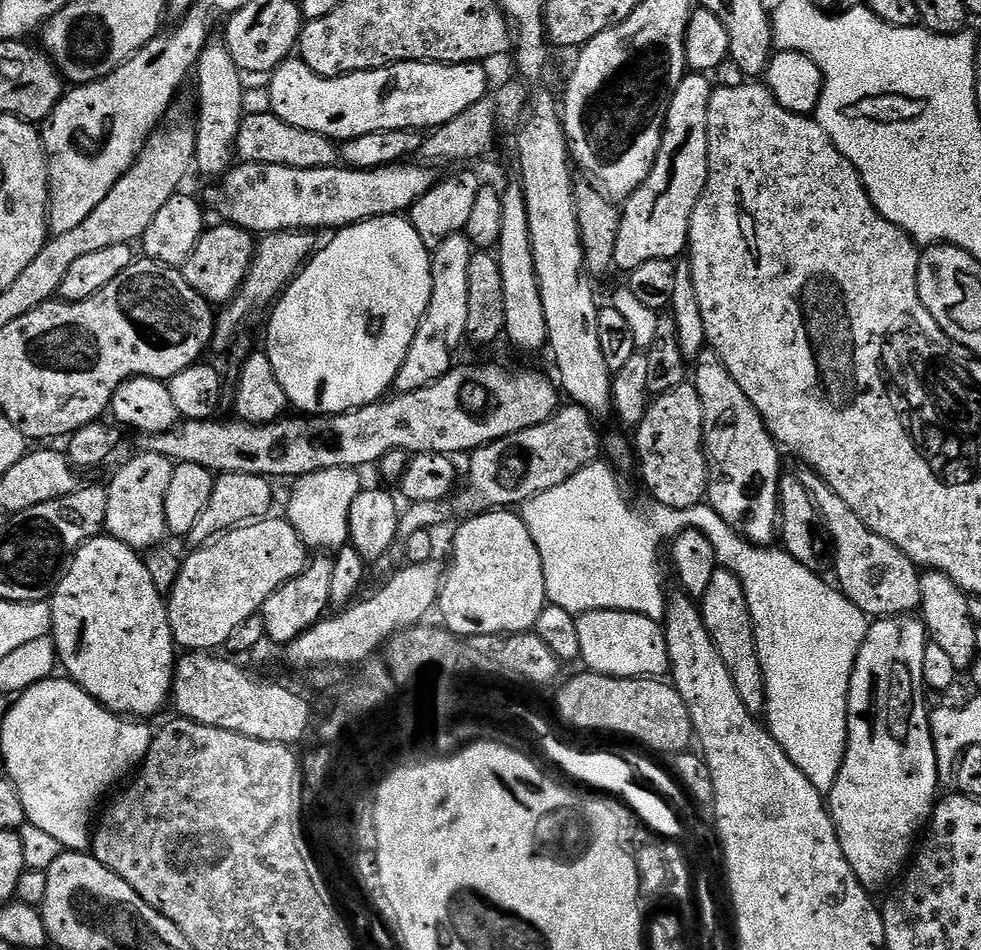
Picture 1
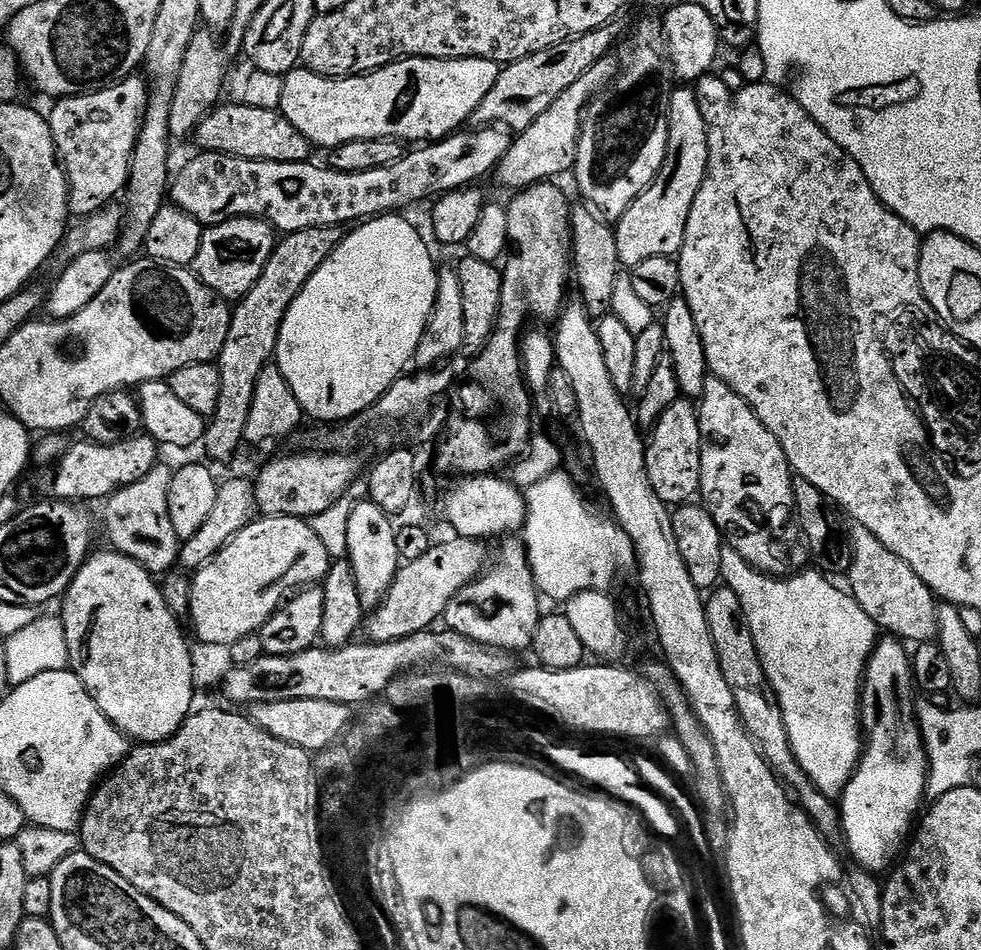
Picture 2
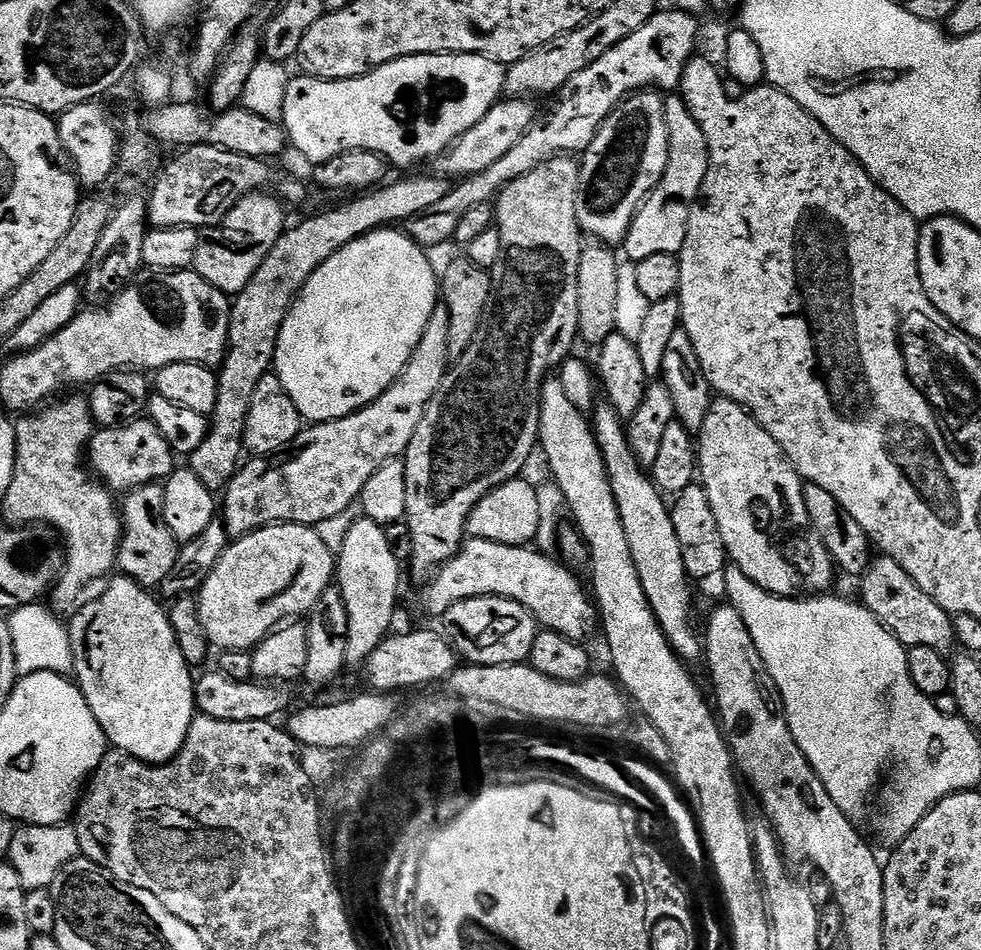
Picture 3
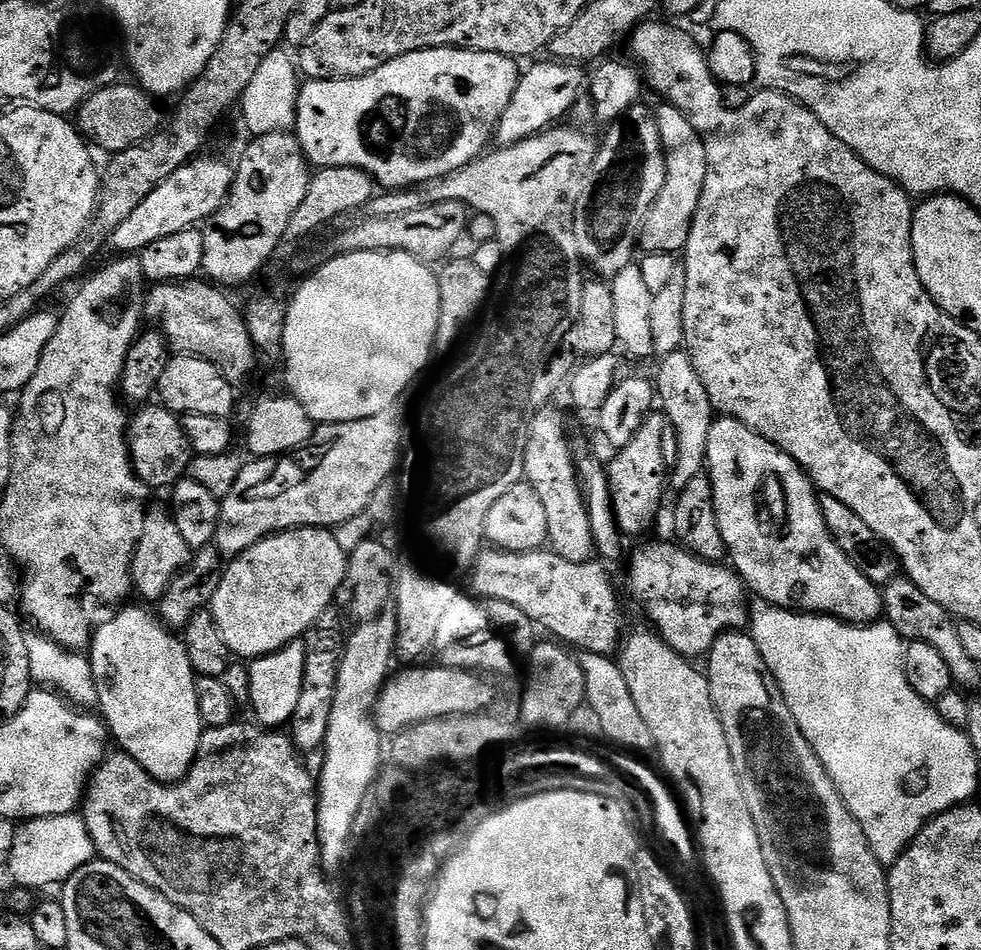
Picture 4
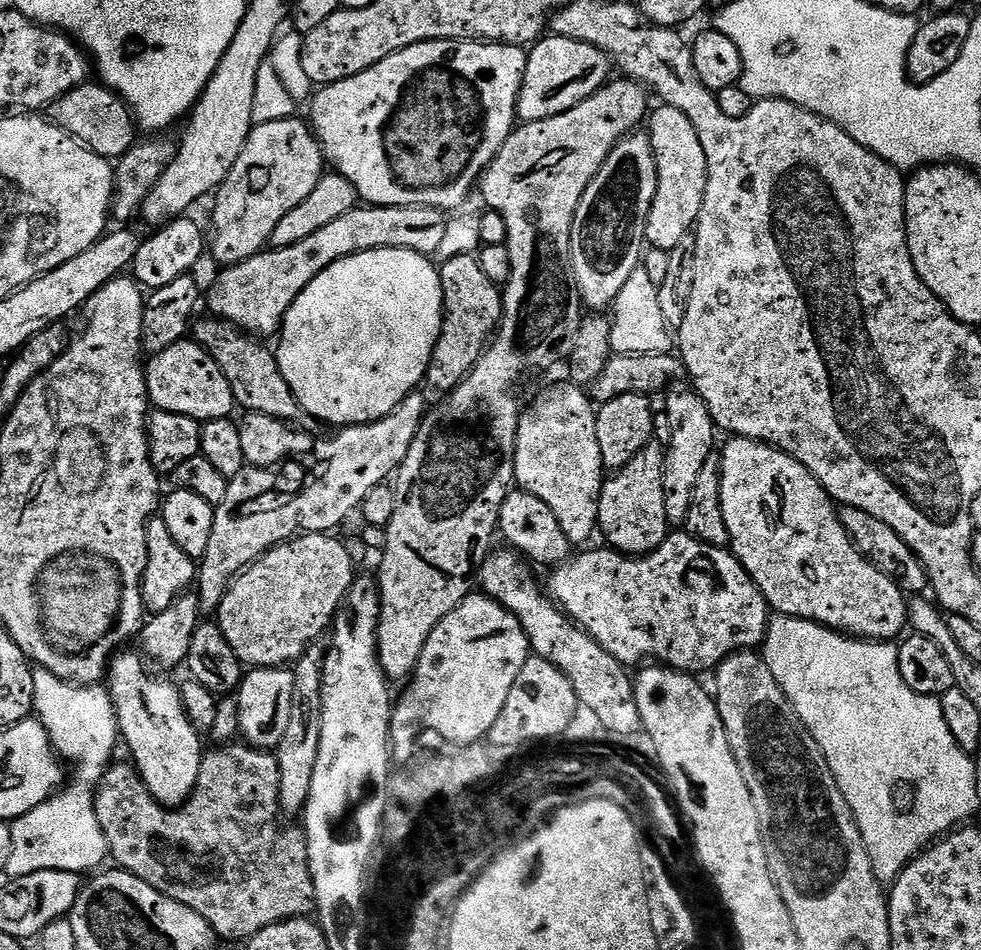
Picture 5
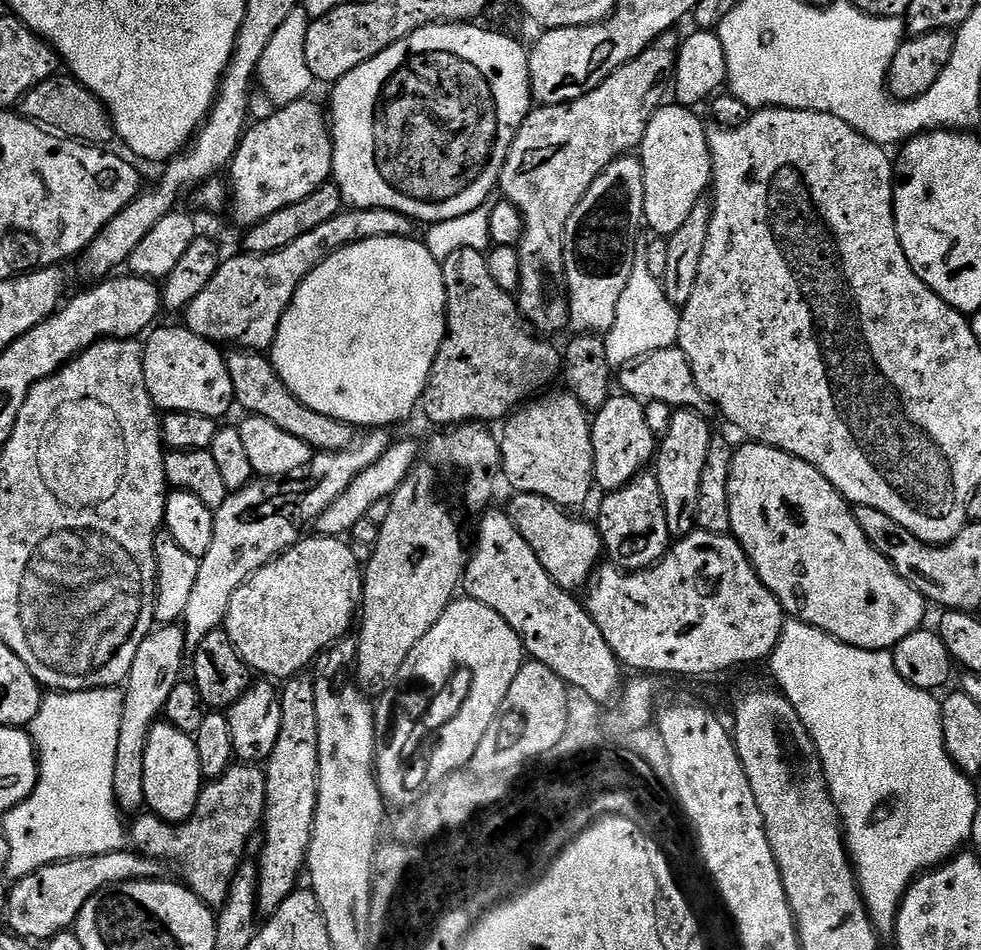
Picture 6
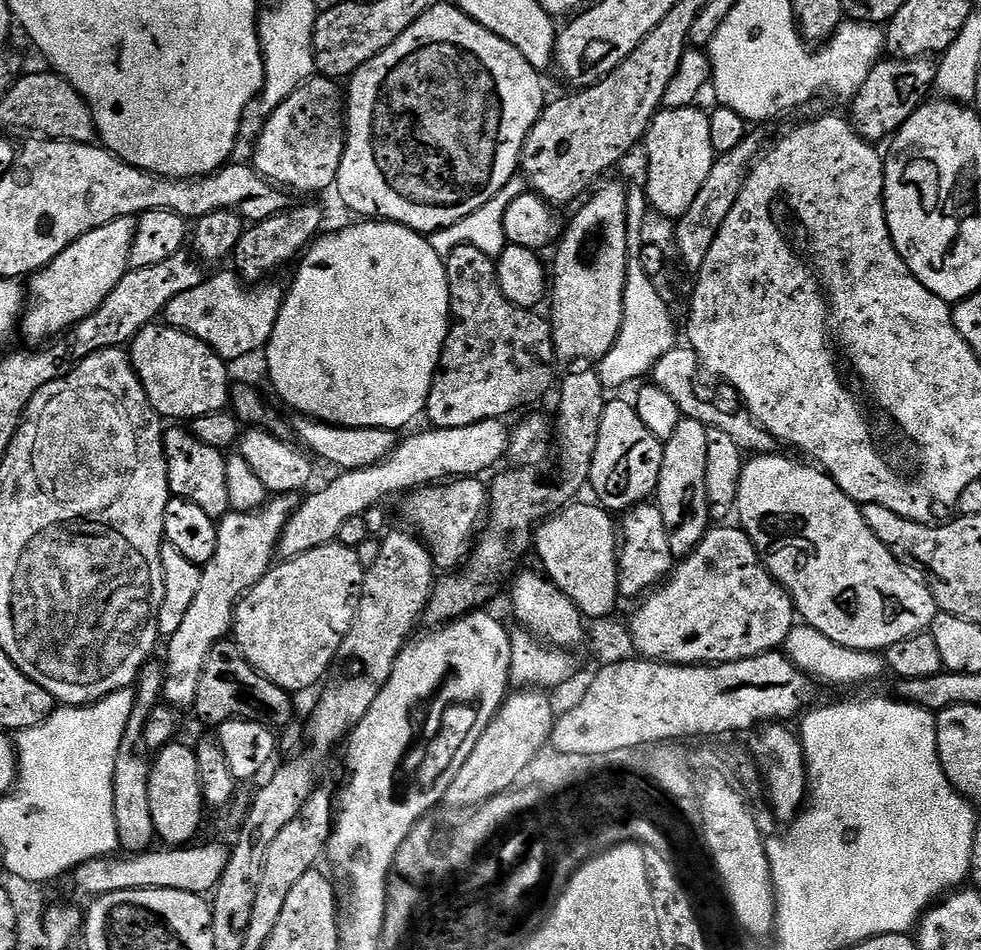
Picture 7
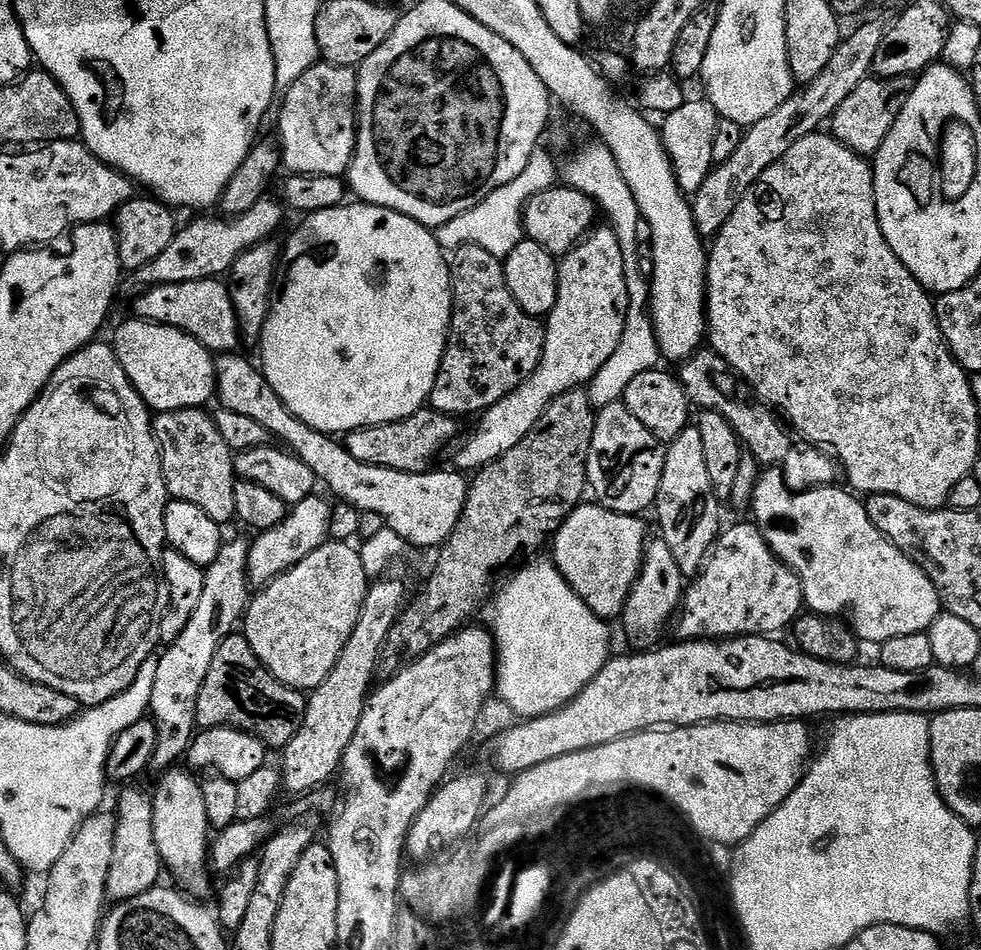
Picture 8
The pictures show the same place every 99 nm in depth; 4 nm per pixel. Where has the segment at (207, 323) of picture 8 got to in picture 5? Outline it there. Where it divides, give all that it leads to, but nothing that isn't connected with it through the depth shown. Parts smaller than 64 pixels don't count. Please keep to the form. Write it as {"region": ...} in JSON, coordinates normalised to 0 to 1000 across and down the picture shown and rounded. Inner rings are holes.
{"region":[[[364,217],[357,225],[340,229],[328,242],[300,255],[300,259],[277,261],[251,272],[242,278],[231,279],[220,291],[216,304],[210,307],[210,324],[221,337],[229,337],[248,349],[262,356],[280,355],[284,351],[291,331],[300,314],[340,276],[359,269],[362,265],[405,261],[422,263],[439,271],[455,247],[458,228],[454,220],[442,217]]]}

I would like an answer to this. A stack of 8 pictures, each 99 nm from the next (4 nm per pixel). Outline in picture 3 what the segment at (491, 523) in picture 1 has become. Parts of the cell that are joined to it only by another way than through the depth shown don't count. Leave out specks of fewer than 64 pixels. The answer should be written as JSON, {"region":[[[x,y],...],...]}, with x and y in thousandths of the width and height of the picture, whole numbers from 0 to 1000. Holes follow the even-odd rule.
{"region":[[[492,627],[467,634],[455,642],[451,657],[462,682],[478,699],[533,699],[542,689],[548,664],[546,652],[534,639],[511,627]]]}

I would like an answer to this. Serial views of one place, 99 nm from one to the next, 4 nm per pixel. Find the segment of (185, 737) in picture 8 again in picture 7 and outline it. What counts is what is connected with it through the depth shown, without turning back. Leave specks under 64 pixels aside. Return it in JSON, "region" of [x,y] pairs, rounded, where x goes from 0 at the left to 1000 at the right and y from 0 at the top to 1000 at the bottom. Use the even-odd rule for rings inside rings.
{"region":[[[301,518],[281,520],[263,533],[263,537],[233,538],[222,548],[222,575],[218,579],[218,587],[205,597],[206,613],[202,616],[202,626],[194,637],[186,659],[181,659],[181,663],[177,663],[177,667],[169,674],[171,695],[167,699],[166,736],[176,746],[195,746],[199,742],[202,718],[214,684],[221,674],[229,673],[236,665],[236,649],[241,646],[242,635],[278,597],[287,558],[299,539],[306,535],[307,527]]]}

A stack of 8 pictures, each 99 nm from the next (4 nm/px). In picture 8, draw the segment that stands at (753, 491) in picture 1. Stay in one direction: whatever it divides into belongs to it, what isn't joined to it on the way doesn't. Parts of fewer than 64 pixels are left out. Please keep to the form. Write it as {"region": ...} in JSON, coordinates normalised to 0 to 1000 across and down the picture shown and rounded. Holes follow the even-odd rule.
{"region":[[[783,495],[771,506],[765,539],[771,542],[769,551],[779,564],[779,569],[787,576],[787,581],[815,609],[820,635],[836,647],[833,649],[856,651],[852,648],[864,644],[869,652],[867,664],[881,674],[890,674],[893,680],[907,672],[915,672],[915,667],[945,665],[952,651],[960,643],[958,627],[954,624],[949,605],[945,601],[942,603],[937,598],[939,595],[927,582],[915,580],[895,559],[887,549],[880,529],[876,525],[873,527],[874,523],[867,517],[864,518],[859,518],[856,512],[833,512],[819,518],[808,518],[799,508],[798,497]]]}

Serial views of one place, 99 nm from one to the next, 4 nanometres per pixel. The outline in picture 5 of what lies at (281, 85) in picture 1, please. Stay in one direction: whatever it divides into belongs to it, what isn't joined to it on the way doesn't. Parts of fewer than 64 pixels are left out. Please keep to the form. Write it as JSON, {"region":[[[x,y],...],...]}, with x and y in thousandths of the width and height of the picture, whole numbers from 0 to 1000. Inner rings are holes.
{"region":[[[435,42],[398,57],[389,65],[377,69],[377,74],[369,78],[361,78],[361,82],[329,89],[316,105],[316,111],[318,109],[316,134],[326,149],[327,158],[330,159],[331,169],[359,193],[364,207],[372,216],[442,217],[454,221],[460,219],[469,221],[472,220],[469,218],[476,213],[477,205],[483,202],[489,186],[493,184],[493,180],[499,175],[508,158],[512,158],[518,142],[527,134],[526,105],[530,101],[537,64],[538,55],[525,46],[503,46],[487,42]]]}

